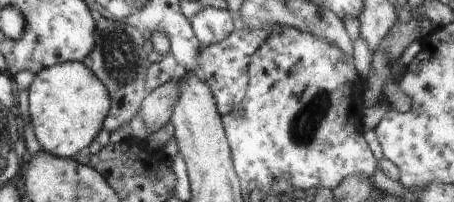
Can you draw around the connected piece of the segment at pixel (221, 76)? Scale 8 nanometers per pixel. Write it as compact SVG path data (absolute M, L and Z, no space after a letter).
M247 27L244 29L235 29L227 38L221 39L221 42L206 47L200 44L198 63L204 74L204 81L214 96L216 109L221 116L231 113L231 110L245 98L248 87L247 64L250 61L250 56L262 45L262 42L265 42L267 35L275 29L275 27L270 27L267 31L265 29L253 30Z

